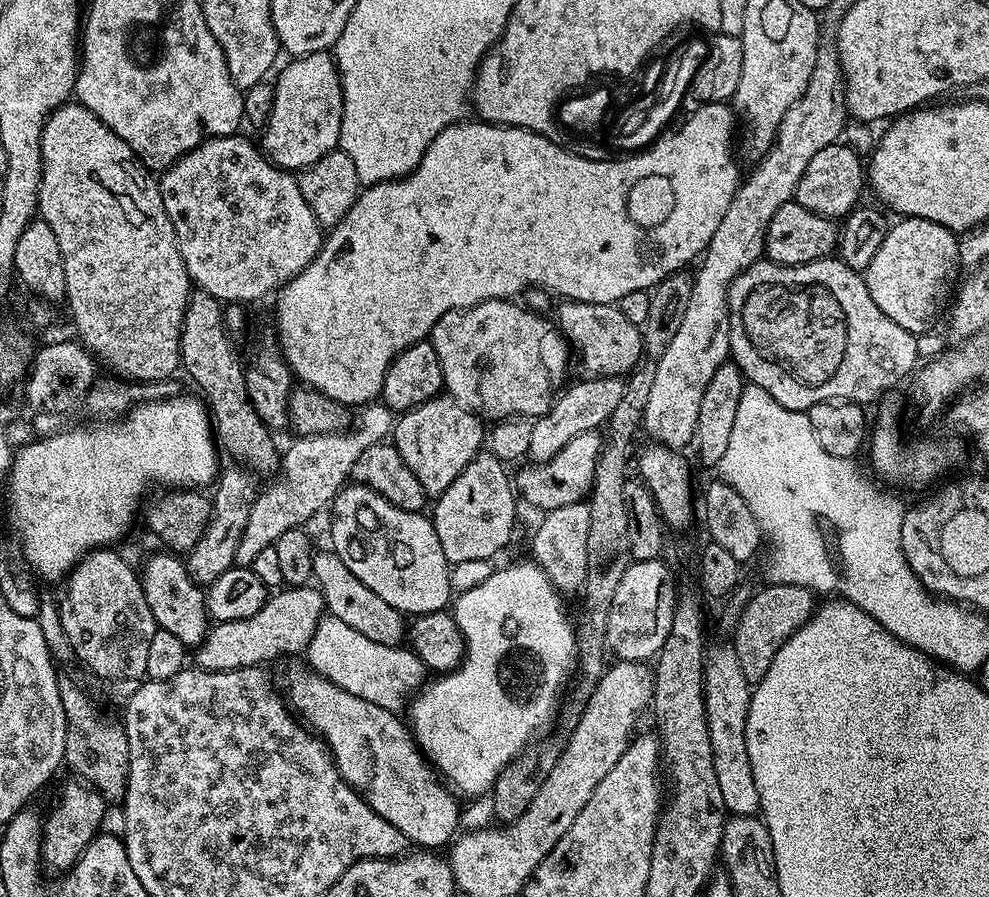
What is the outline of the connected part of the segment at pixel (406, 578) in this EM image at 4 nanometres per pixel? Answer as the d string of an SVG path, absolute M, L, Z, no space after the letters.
M355 482L341 488L330 505L331 512L331 551L346 562L346 570L358 582L366 582L378 598L405 614L443 612L449 607L454 596L450 565L424 512L402 510L382 494Z

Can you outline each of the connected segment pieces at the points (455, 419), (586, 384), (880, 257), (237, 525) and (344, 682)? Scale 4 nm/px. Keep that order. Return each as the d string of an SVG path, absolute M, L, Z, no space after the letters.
M441 394L403 413L395 421L390 440L398 454L402 454L402 462L410 466L414 478L422 482L425 497L435 498L442 495L446 486L450 486L450 482L454 482L454 478L458 478L458 474L485 447L486 428L479 416L458 406L452 396Z
M593 376L580 378L577 384L570 385L568 389L565 387L553 399L552 405L532 420L527 459L533 464L545 464L554 458L554 454L558 454L558 450L562 450L562 446L566 446L566 442L578 438L578 434L603 429L622 399L624 386L625 381L618 376Z
M917 216L903 217L889 227L882 246L875 252L873 261L864 271L867 289L878 308L912 335L917 336L929 331L934 326L932 324L940 310L943 306L945 309L949 301L952 285L957 283L958 266L962 264L962 246L957 240L957 235L940 223Z
M231 467L225 472L223 469L215 481L216 493L211 493L210 496L212 501L210 522L202 538L198 538L198 543L183 557L190 578L195 584L201 586L210 585L218 578L222 578L222 574L226 574L226 570L230 570L236 564L238 538L246 528L246 522L250 519L250 506L254 506L258 495L257 477L247 467Z
M327 614L318 622L314 638L310 638L306 660L317 674L346 690L346 694L354 694L354 698L366 698L366 702L374 702L374 706L382 706L395 713L405 707L409 697L426 680L424 664L411 647L382 646L382 642L373 642L363 634L358 634L358 630L346 626L346 622Z

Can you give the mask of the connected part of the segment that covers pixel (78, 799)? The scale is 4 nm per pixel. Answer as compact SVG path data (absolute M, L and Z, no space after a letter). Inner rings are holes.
M76 778L69 781L69 784L61 786L60 793L56 796L56 805L42 824L40 862L47 871L49 868L50 871L56 872L55 874L69 872L86 850L86 846L90 846L92 839L101 835L103 812L106 807L106 801L96 788L91 788Z

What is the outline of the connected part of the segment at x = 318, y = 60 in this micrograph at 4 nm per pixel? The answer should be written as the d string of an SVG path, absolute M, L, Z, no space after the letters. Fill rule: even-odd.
M328 52L297 56L287 62L289 64L284 69L281 67L275 73L274 106L268 123L262 128L264 137L258 140L258 144L273 164L296 174L318 162L318 158L337 151L344 99L340 72Z

